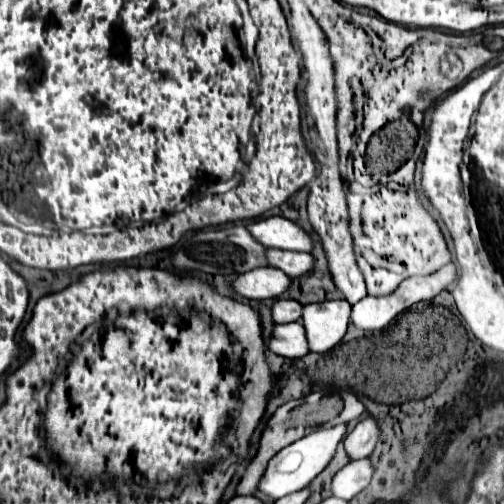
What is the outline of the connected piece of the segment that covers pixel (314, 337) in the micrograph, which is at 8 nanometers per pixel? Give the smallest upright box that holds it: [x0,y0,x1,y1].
[300,299,352,353]

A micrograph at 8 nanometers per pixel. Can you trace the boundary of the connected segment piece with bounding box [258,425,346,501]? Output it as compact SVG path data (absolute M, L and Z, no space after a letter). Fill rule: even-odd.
M338 425L338 427L332 427L332 429L318 429L318 431L308 433L302 439L298 439L296 443L284 447L280 453L276 453L270 459L262 479L258 483L258 491L276 501L276 499L282 499L284 495L290 495L290 493L304 489L330 463L334 451L336 451L336 445L344 437L344 433L346 433L346 425Z

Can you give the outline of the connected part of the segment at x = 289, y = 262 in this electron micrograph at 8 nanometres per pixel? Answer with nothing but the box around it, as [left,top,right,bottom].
[266,249,312,279]

